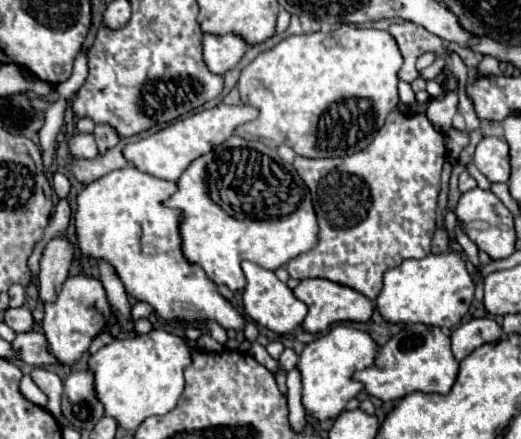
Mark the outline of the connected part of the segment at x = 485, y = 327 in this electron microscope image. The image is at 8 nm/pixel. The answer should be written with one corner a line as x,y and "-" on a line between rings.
473,318
461,326
457,326
451,334
451,348
457,360
463,360
475,348
501,340
503,330
493,318

